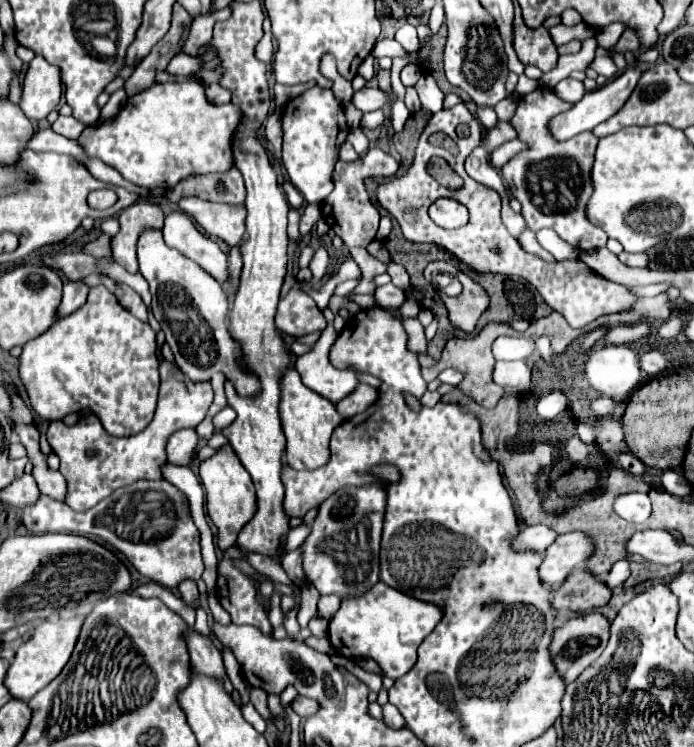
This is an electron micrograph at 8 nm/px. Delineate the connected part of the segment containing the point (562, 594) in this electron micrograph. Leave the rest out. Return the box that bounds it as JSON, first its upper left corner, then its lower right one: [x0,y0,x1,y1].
[550,568,610,612]

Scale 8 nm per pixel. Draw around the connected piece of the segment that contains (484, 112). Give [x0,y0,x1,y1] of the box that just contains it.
[476,106,496,128]

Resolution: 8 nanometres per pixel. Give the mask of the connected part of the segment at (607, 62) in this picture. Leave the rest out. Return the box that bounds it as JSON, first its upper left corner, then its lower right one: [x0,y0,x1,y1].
[590,56,618,78]

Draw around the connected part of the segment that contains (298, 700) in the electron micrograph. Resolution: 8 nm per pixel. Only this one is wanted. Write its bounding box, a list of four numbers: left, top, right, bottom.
[292,696,318,718]

